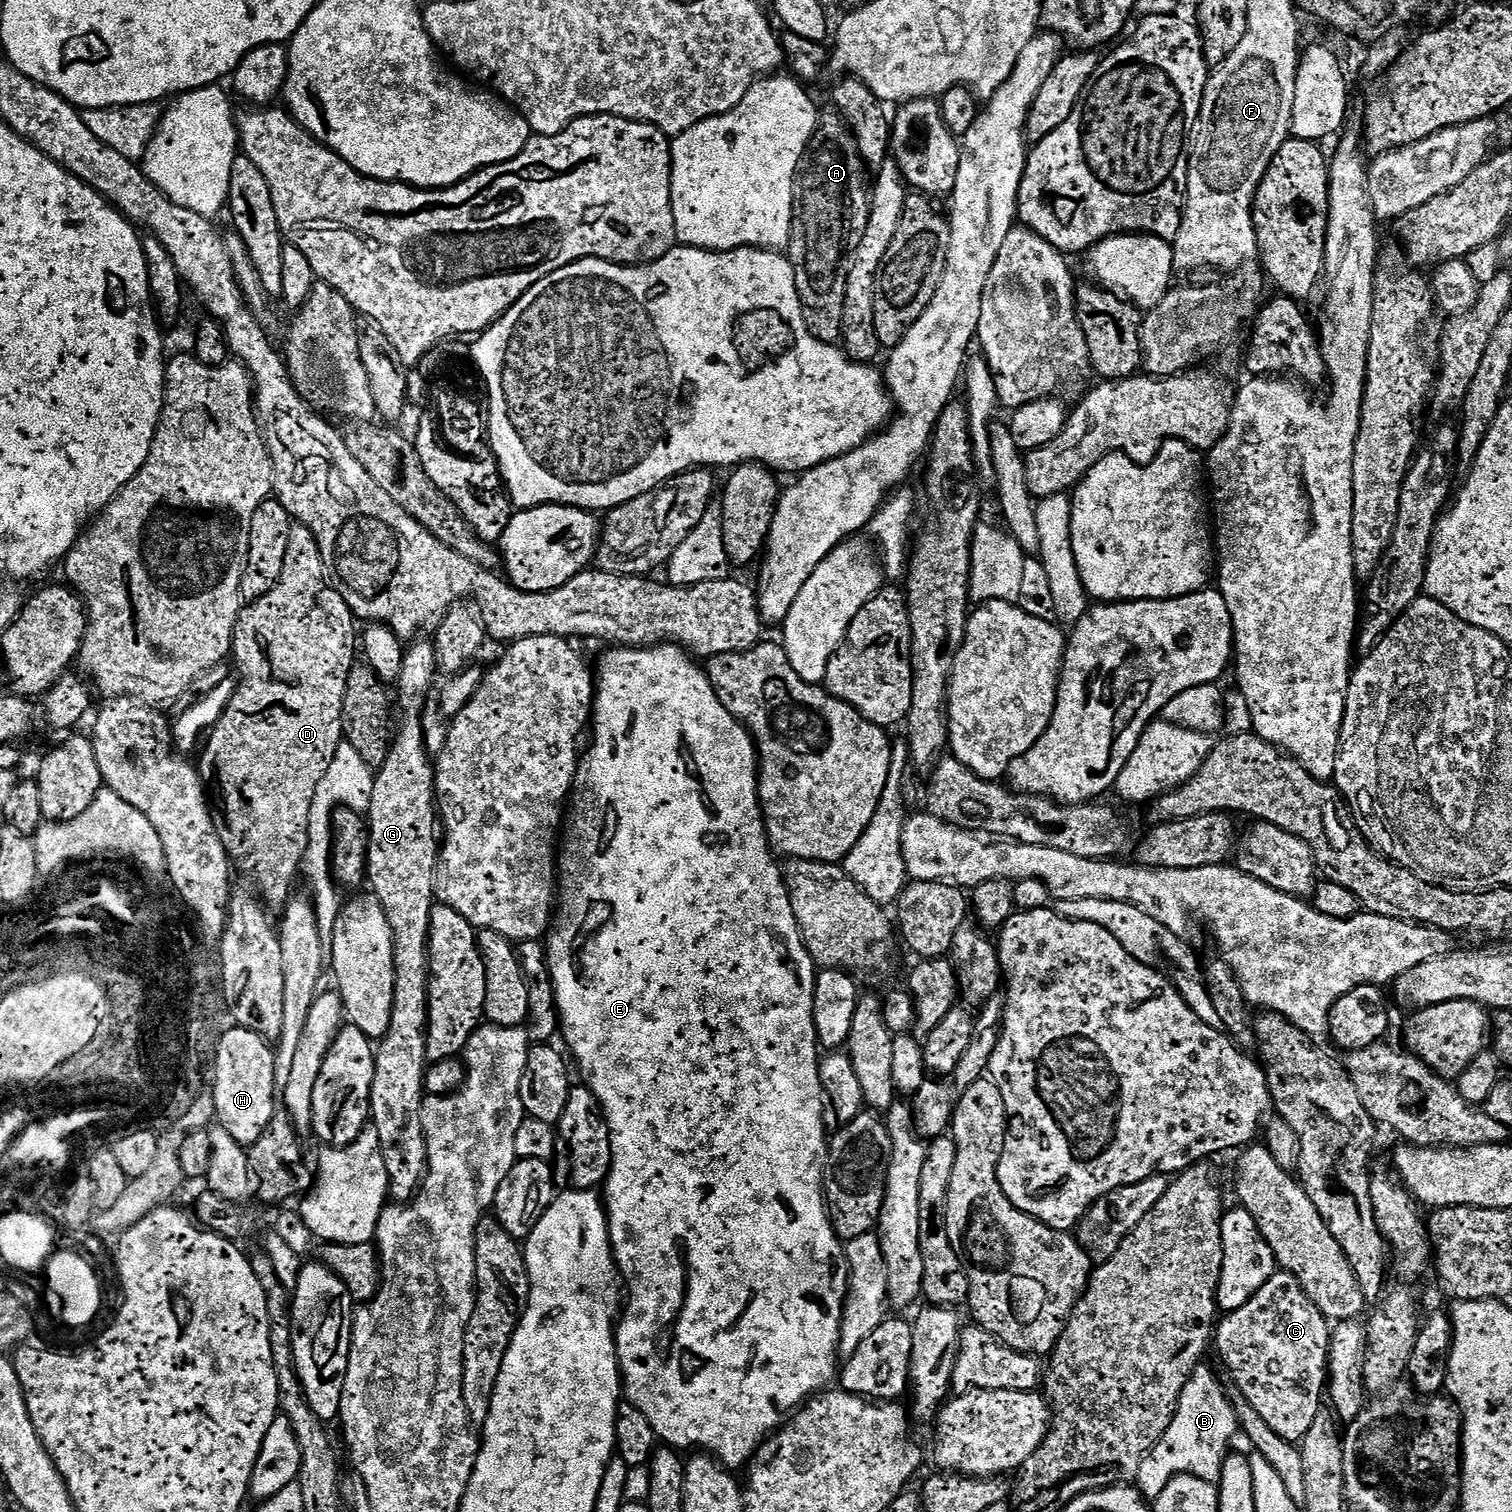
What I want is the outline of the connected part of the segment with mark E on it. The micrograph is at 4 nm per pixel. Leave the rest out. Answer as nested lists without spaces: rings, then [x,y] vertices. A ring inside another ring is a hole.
[[[658,644],[658,645],[655,645],[655,646],[649,646],[649,647],[647,647],[647,648],[627,648],[627,647],[625,647],[625,646],[612,646],[612,647],[609,647],[609,648],[608,648],[608,649],[607,649],[607,650],[608,650],[608,651],[609,651],[609,652],[608,652],[608,653],[606,653],[606,654],[605,654],[605,656],[604,656],[604,657],[602,657],[602,658],[601,658],[601,660],[600,660],[600,665],[598,665],[598,666],[597,666],[597,665],[595,665],[595,668],[594,668],[594,683],[595,683],[595,685],[596,685],[596,694],[595,694],[595,697],[594,697],[594,699],[593,699],[593,701],[592,701],[592,718],[591,718],[591,721],[590,721],[590,736],[591,736],[591,732],[592,732],[592,745],[590,745],[590,746],[589,746],[589,748],[588,748],[588,753],[586,753],[586,754],[585,754],[585,756],[584,756],[584,753],[583,753],[583,756],[582,756],[582,759],[581,759],[581,760],[580,760],[580,761],[579,761],[579,764],[578,764],[578,767],[577,767],[577,770],[576,770],[576,783],[575,783],[575,785],[574,785],[574,791],[573,791],[573,792],[572,792],[572,793],[571,793],[571,796],[570,796],[570,803],[569,803],[569,804],[568,804],[568,805],[567,805],[567,808],[566,808],[566,827],[565,827],[565,828],[564,828],[564,829],[563,829],[563,832],[562,832],[562,835],[561,835],[561,836],[560,836],[560,837],[559,837],[559,840],[558,840],[558,903],[557,903],[557,904],[556,904],[556,905],[555,905],[555,908],[554,908],[554,919],[553,919],[553,921],[552,921],[552,923],[551,923],[551,925],[550,925],[550,931],[549,931],[549,932],[548,932],[548,933],[547,933],[547,936],[546,936],[546,949],[547,949],[547,963],[548,963],[548,968],[549,968],[549,974],[550,974],[550,976],[551,976],[551,979],[552,979],[552,984],[553,984],[553,993],[554,993],[554,994],[555,994],[555,995],[556,995],[556,1011],[557,1011],[557,1012],[558,1012],[558,1013],[559,1013],[559,1027],[560,1027],[560,1028],[561,1028],[561,1029],[562,1029],[562,1036],[563,1036],[563,1034],[564,1034],[564,1040],[565,1040],[565,1042],[566,1042],[566,1043],[568,1043],[568,1048],[569,1048],[569,1049],[568,1049],[568,1048],[567,1048],[567,1051],[568,1051],[568,1052],[569,1052],[569,1053],[570,1053],[570,1056],[571,1056],[571,1052],[570,1052],[570,1051],[572,1051],[572,1056],[573,1056],[573,1057],[572,1057],[572,1056],[571,1056],[571,1059],[572,1059],[572,1060],[573,1060],[573,1061],[574,1061],[574,1064],[575,1064],[575,1060],[574,1060],[574,1059],[576,1059],[576,1064],[577,1064],[577,1066],[578,1066],[578,1067],[580,1067],[580,1072],[581,1072],[581,1074],[582,1074],[582,1075],[584,1075],[584,1080],[583,1080],[583,1083],[584,1083],[584,1084],[585,1084],[585,1085],[586,1085],[586,1086],[587,1086],[587,1087],[588,1087],[588,1089],[590,1089],[590,1091],[592,1091],[592,1092],[593,1092],[593,1093],[594,1093],[594,1094],[595,1094],[595,1096],[596,1096],[596,1097],[597,1097],[597,1098],[598,1098],[598,1102],[599,1102],[599,1103],[600,1103],[600,1108],[601,1108],[601,1109],[602,1109],[602,1110],[603,1110],[603,1112],[604,1112],[604,1120],[605,1120],[605,1122],[606,1122],[606,1123],[608,1123],[608,1129],[609,1129],[609,1130],[610,1130],[610,1142],[611,1142],[611,1143],[612,1143],[612,1165],[611,1165],[611,1166],[610,1166],[610,1170],[609,1170],[609,1171],[608,1171],[608,1179],[607,1179],[607,1181],[606,1181],[606,1183],[605,1183],[605,1184],[604,1184],[604,1185],[603,1185],[603,1188],[602,1188],[602,1199],[603,1199],[603,1202],[604,1202],[604,1207],[605,1207],[605,1209],[606,1209],[606,1211],[607,1211],[607,1213],[608,1213],[608,1233],[609,1233],[609,1234],[610,1234],[610,1242],[611,1242],[611,1243],[612,1243],[612,1257],[613,1257],[613,1258],[614,1258],[614,1259],[616,1259],[616,1267],[617,1267],[617,1269],[618,1269],[618,1271],[619,1271],[619,1273],[620,1273],[620,1275],[621,1275],[621,1277],[622,1277],[622,1280],[623,1280],[623,1283],[624,1283],[624,1284],[625,1284],[625,1285],[626,1285],[626,1303],[625,1303],[625,1304],[624,1304],[624,1305],[623,1305],[623,1308],[622,1308],[622,1315],[621,1315],[621,1316],[620,1316],[620,1317],[619,1317],[619,1320],[618,1320],[618,1323],[617,1323],[617,1324],[616,1324],[616,1325],[615,1325],[615,1328],[614,1328],[614,1331],[615,1331],[615,1333],[616,1333],[616,1360],[617,1360],[617,1361],[618,1361],[618,1362],[619,1362],[619,1364],[620,1364],[620,1374],[621,1374],[621,1377],[622,1377],[622,1392],[623,1392],[623,1395],[624,1395],[624,1396],[625,1396],[625,1397],[626,1397],[626,1400],[627,1400],[627,1403],[629,1403],[629,1404],[633,1404],[633,1406],[634,1406],[634,1407],[635,1407],[635,1408],[637,1408],[637,1409],[638,1409],[638,1410],[642,1410],[642,1414],[646,1414],[646,1422],[650,1422],[650,1426],[654,1426],[654,1434],[655,1434],[655,1435],[656,1435],[656,1439],[657,1439],[657,1441],[659,1441],[659,1443],[660,1443],[660,1444],[661,1444],[661,1445],[664,1445],[664,1446],[667,1446],[667,1447],[669,1447],[669,1448],[675,1448],[675,1449],[677,1449],[677,1450],[685,1450],[685,1449],[684,1449],[684,1448],[692,1448],[692,1447],[696,1447],[696,1450],[703,1450],[703,1451],[704,1451],[704,1452],[705,1452],[705,1453],[708,1453],[708,1454],[711,1454],[711,1455],[713,1455],[713,1456],[715,1456],[715,1457],[716,1457],[716,1459],[717,1459],[717,1460],[719,1460],[719,1461],[720,1461],[720,1463],[721,1463],[721,1464],[723,1464],[723,1465],[724,1465],[724,1467],[725,1467],[725,1468],[727,1468],[727,1469],[729,1469],[729,1470],[737,1470],[737,1469],[736,1469],[736,1468],[740,1468],[740,1467],[742,1467],[742,1468],[741,1468],[741,1469],[743,1469],[743,1468],[744,1468],[744,1467],[745,1467],[745,1465],[747,1465],[747,1464],[748,1464],[748,1463],[749,1463],[749,1461],[751,1461],[751,1460],[752,1460],[752,1459],[753,1459],[753,1457],[755,1457],[755,1454],[756,1454],[756,1451],[757,1451],[757,1450],[759,1450],[759,1449],[760,1449],[760,1446],[761,1446],[761,1444],[763,1444],[763,1443],[764,1443],[764,1441],[765,1441],[765,1440],[767,1440],[767,1439],[768,1439],[768,1437],[769,1437],[769,1436],[771,1436],[771,1435],[773,1435],[773,1433],[775,1433],[775,1432],[776,1432],[776,1431],[777,1431],[777,1429],[779,1429],[779,1428],[780,1428],[780,1427],[781,1427],[781,1425],[783,1425],[783,1424],[784,1424],[784,1423],[785,1423],[785,1420],[786,1420],[786,1418],[788,1418],[788,1417],[791,1417],[791,1416],[792,1416],[792,1415],[793,1415],[793,1413],[795,1413],[795,1412],[796,1412],[796,1411],[797,1411],[797,1409],[799,1409],[799,1408],[800,1408],[800,1407],[801,1407],[801,1405],[803,1405],[803,1404],[804,1404],[804,1403],[805,1403],[805,1402],[807,1402],[807,1401],[809,1401],[809,1400],[811,1400],[811,1399],[812,1399],[812,1397],[813,1397],[813,1395],[814,1395],[814,1394],[816,1394],[816,1393],[819,1393],[819,1392],[820,1392],[820,1391],[821,1391],[821,1390],[824,1390],[824,1389],[827,1389],[827,1388],[828,1388],[828,1387],[829,1387],[829,1385],[831,1385],[831,1384],[828,1384],[828,1383],[830,1383],[830,1382],[831,1382],[831,1380],[832,1380],[832,1383],[833,1383],[833,1381],[835,1381],[835,1380],[836,1380],[836,1379],[837,1379],[837,1376],[838,1376],[838,1345],[839,1345],[839,1342],[840,1342],[840,1323],[841,1323],[841,1322],[842,1322],[842,1314],[843,1314],[843,1313],[844,1313],[844,1299],[846,1299],[846,1298],[847,1298],[847,1296],[848,1296],[848,1259],[846,1259],[846,1257],[845,1257],[845,1256],[844,1256],[844,1244],[843,1244],[843,1243],[842,1243],[842,1241],[841,1241],[841,1239],[840,1239],[840,1237],[839,1237],[839,1236],[837,1236],[837,1234],[836,1234],[836,1231],[835,1231],[835,1230],[833,1230],[833,1229],[832,1229],[832,1219],[831,1219],[831,1218],[830,1218],[830,1217],[829,1217],[829,1216],[828,1216],[828,1206],[827,1206],[827,1203],[826,1203],[826,1201],[825,1201],[825,1199],[824,1199],[824,1165],[825,1165],[825,1163],[826,1163],[826,1161],[827,1161],[827,1158],[828,1158],[828,1145],[829,1145],[829,1143],[830,1143],[830,1136],[829,1136],[829,1133],[827,1133],[827,1134],[826,1134],[826,1133],[824,1133],[824,1116],[825,1116],[825,1120],[826,1120],[826,1097],[825,1097],[825,1094],[824,1094],[824,1087],[823,1087],[823,1086],[822,1086],[822,1082],[821,1082],[821,1081],[820,1081],[820,1057],[821,1057],[821,1053],[820,1053],[820,1052],[819,1052],[819,1051],[818,1051],[818,1045],[817,1045],[817,1043],[816,1043],[816,1031],[815,1031],[815,1030],[814,1030],[814,986],[815,986],[815,985],[816,985],[816,974],[817,974],[817,971],[818,971],[818,969],[817,969],[817,967],[816,967],[816,964],[815,964],[815,962],[813,962],[813,961],[812,961],[812,959],[811,959],[811,958],[810,958],[810,954],[809,954],[809,953],[808,953],[808,951],[807,951],[807,950],[806,950],[806,946],[805,946],[805,945],[804,945],[804,940],[803,940],[803,939],[802,939],[802,938],[801,938],[801,937],[800,937],[800,927],[799,927],[799,926],[798,926],[798,922],[797,922],[797,921],[796,921],[796,919],[795,919],[795,918],[794,918],[794,910],[793,910],[793,909],[792,909],[792,898],[791,898],[791,895],[790,895],[790,893],[789,893],[789,890],[788,890],[788,886],[787,886],[787,883],[786,883],[786,876],[785,876],[785,873],[784,873],[784,872],[783,872],[783,871],[782,871],[782,868],[779,868],[779,866],[778,866],[778,865],[776,865],[776,863],[778,863],[778,860],[777,860],[777,857],[776,857],[776,856],[775,856],[775,855],[774,855],[774,853],[773,853],[773,851],[772,851],[772,849],[771,849],[771,847],[770,847],[770,845],[769,845],[769,843],[768,843],[768,832],[767,832],[767,831],[766,831],[766,829],[764,829],[764,813],[763,813],[763,811],[762,811],[762,809],[761,809],[761,806],[760,806],[760,790],[759,790],[759,787],[758,787],[758,757],[757,757],[757,754],[756,754],[756,741],[755,741],[755,740],[753,740],[753,738],[752,738],[752,736],[751,736],[751,734],[750,734],[750,733],[748,733],[748,729],[747,729],[747,728],[745,728],[745,727],[744,727],[744,725],[743,725],[743,724],[741,724],[741,723],[740,723],[740,721],[739,721],[739,720],[736,720],[736,719],[735,719],[735,718],[734,718],[734,714],[730,714],[730,710],[726,710],[726,706],[722,706],[722,702],[721,702],[721,701],[720,701],[720,699],[719,699],[719,698],[718,698],[718,694],[714,694],[714,686],[713,686],[713,685],[712,685],[712,684],[711,684],[711,682],[710,682],[710,681],[708,681],[708,673],[707,673],[707,671],[705,671],[705,669],[704,669],[704,668],[703,668],[703,667],[701,667],[701,665],[700,665],[700,668],[699,668],[699,666],[698,666],[698,665],[696,665],[696,664],[699,664],[699,663],[697,663],[697,661],[696,661],[696,660],[695,660],[695,659],[693,659],[693,657],[692,657],[692,656],[691,656],[691,655],[689,655],[689,653],[688,653],[688,652],[687,652],[687,651],[685,651],[685,649],[683,649],[683,648],[681,648],[681,647],[680,647],[680,645],[679,645],[679,644]]]

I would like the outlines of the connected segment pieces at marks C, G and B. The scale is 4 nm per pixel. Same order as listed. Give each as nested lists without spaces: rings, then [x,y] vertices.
[[[1277,1270],[1266,1286],[1246,1302],[1246,1306],[1227,1313],[1214,1328],[1214,1348],[1220,1351],[1233,1382],[1240,1387],[1239,1395],[1252,1403],[1266,1422],[1270,1422],[1278,1438],[1293,1442],[1303,1440],[1306,1430],[1314,1426],[1314,1418],[1322,1411],[1320,1399],[1323,1401],[1326,1396],[1329,1339],[1330,1322],[1320,1313],[1318,1306],[1310,1302],[1298,1278],[1283,1270]]]
[[[424,638],[407,645],[402,662],[402,674],[398,681],[400,708],[398,704],[398,727],[394,732],[392,747],[386,762],[375,773],[374,794],[366,813],[368,826],[367,883],[382,902],[386,918],[390,918],[390,930],[394,942],[394,1002],[390,1014],[390,1026],[375,1045],[374,1076],[370,1124],[380,1139],[380,1153],[386,1162],[388,1195],[393,1201],[407,1202],[420,1191],[428,1171],[428,1147],[422,1130],[420,1105],[426,1099],[424,1077],[428,1059],[428,927],[434,907],[436,891],[436,861],[438,859],[438,805],[436,803],[436,769],[433,757],[428,757],[424,745],[424,724],[420,715],[432,688],[432,679],[438,676],[435,646]]]
[[[1207,1366],[1196,1368],[1194,1374],[1190,1374],[1190,1378],[1182,1390],[1176,1413],[1166,1430],[1166,1434],[1162,1434],[1162,1438],[1154,1445],[1150,1454],[1142,1462],[1134,1481],[1135,1487],[1140,1489],[1140,1495],[1145,1500],[1155,1502],[1158,1494],[1162,1494],[1162,1490],[1166,1490],[1166,1486],[1175,1476],[1197,1476],[1206,1482],[1219,1485],[1224,1460],[1230,1455],[1228,1443],[1231,1442],[1232,1435],[1237,1435],[1237,1432],[1235,1407],[1230,1396],[1228,1400],[1227,1394],[1224,1393],[1219,1378]]]

